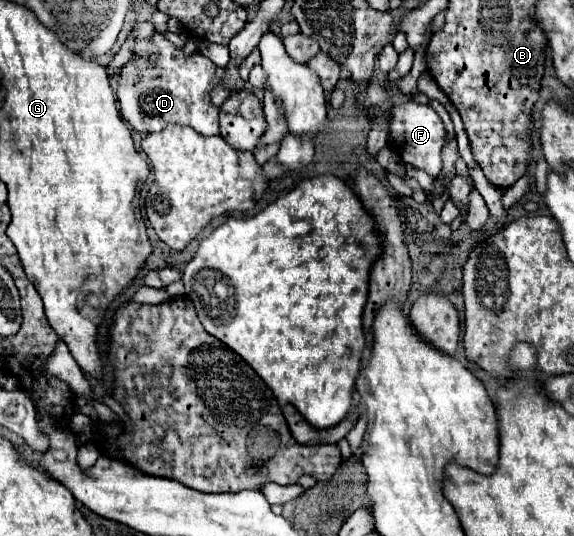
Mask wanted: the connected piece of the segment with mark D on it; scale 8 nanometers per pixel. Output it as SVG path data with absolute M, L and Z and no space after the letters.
M159 32L149 40L155 46L155 58L133 56L121 68L117 78L117 98L123 120L141 134L161 132L165 124L189 124L205 136L219 134L221 108L211 102L211 88L217 80L219 68L199 52L187 56Z

